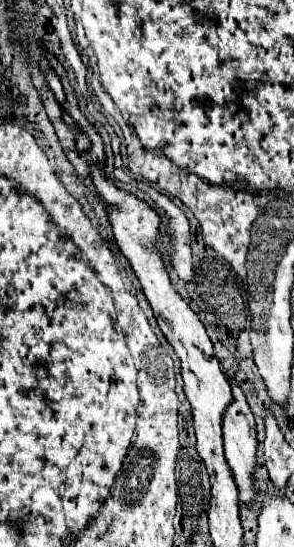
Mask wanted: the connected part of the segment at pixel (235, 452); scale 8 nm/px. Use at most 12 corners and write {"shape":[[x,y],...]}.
{"shape":[[235,379],[223,415],[225,459],[243,503],[255,497],[253,413]]}

